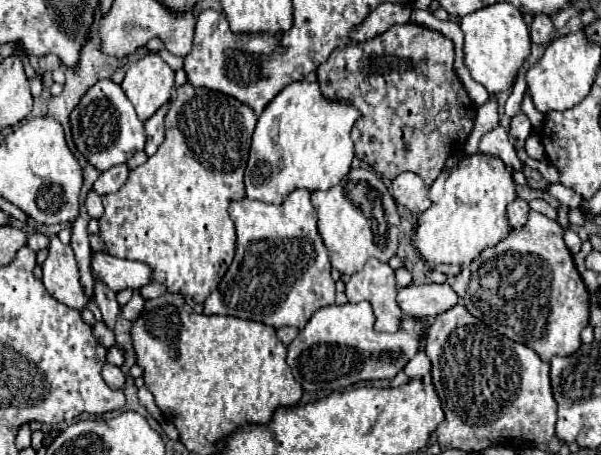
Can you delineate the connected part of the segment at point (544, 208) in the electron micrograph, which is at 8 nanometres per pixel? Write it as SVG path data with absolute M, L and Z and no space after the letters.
M533 199L533 201L529 203L529 207L531 207L533 211L539 211L539 213L547 215L549 219L557 221L557 213L555 213L555 209L553 209L553 207L551 207L547 201L543 201L543 199Z

